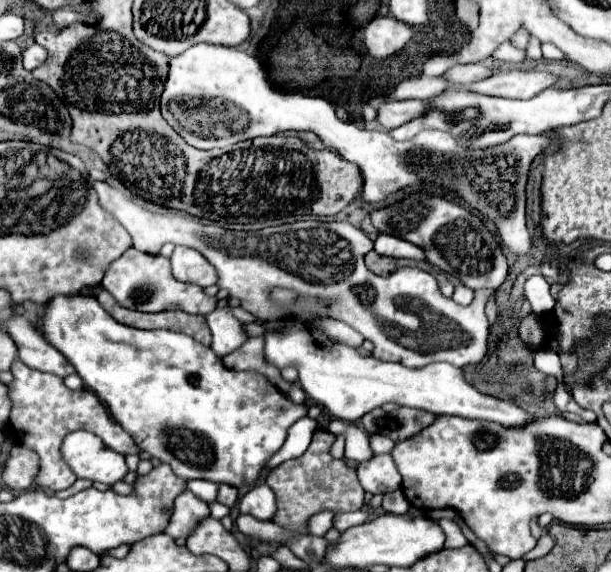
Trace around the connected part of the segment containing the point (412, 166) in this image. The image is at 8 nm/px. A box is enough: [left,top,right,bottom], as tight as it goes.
[161,45,551,259]

